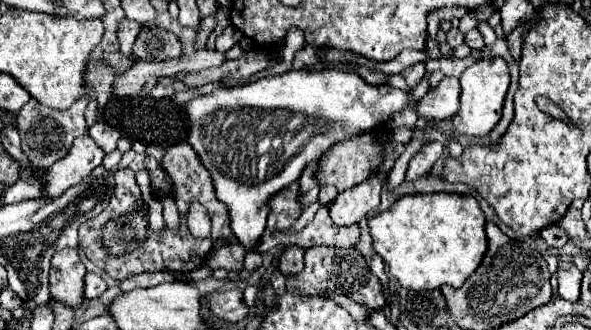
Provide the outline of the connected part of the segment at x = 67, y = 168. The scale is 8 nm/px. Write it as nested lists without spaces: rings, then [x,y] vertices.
[[[89,134],[77,138],[71,150],[67,152],[67,156],[57,160],[57,164],[45,170],[43,174],[45,194],[47,196],[63,194],[67,188],[87,178],[89,172],[103,162],[103,158],[105,158],[105,152],[97,148],[97,142]]]

